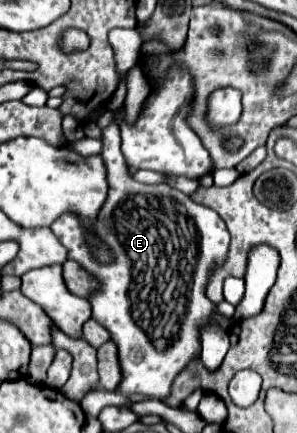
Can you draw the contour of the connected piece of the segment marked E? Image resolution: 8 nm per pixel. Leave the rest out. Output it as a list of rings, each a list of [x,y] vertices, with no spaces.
[[[111,123],[105,127],[101,141],[109,195],[93,223],[93,233],[113,249],[113,261],[101,265],[93,257],[89,245],[85,245],[85,231],[77,215],[63,213],[51,225],[67,249],[69,259],[77,261],[101,281],[101,289],[89,297],[93,319],[109,329],[111,339],[119,347],[123,381],[117,391],[87,393],[81,407],[89,415],[97,415],[107,405],[129,403],[127,397],[131,393],[165,399],[175,375],[201,351],[199,329],[207,323],[223,329],[231,325],[231,319],[221,317],[205,295],[211,269],[225,261],[229,249],[229,233],[221,217],[169,185],[145,185],[135,181],[121,153],[117,125]]]

